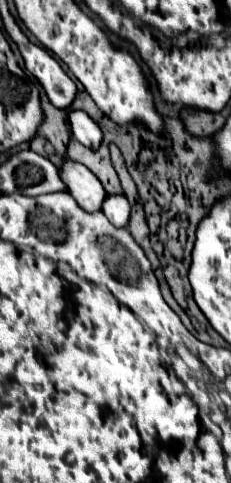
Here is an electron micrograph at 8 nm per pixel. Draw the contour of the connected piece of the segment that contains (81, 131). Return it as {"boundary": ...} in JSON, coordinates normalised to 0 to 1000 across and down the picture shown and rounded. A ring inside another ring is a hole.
{"boundary":[[[364,230],[303,234],[303,267],[312,267],[312,280],[329,284],[329,292],[346,292],[364,304],[424,308],[442,300],[450,280],[442,280],[424,255],[398,242],[381,242]]]}

